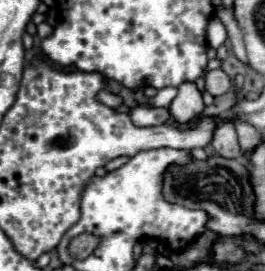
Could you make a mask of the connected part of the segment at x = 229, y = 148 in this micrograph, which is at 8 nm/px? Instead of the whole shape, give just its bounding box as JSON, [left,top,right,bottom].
[212,122,242,158]

